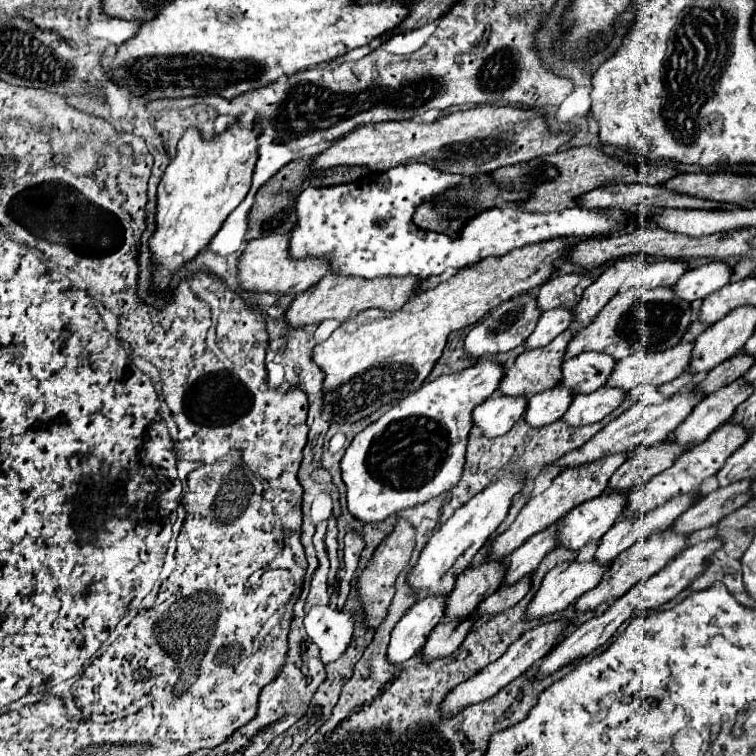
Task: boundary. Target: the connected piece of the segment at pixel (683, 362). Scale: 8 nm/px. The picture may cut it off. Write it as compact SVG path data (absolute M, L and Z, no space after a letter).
M680 342L674 348L664 352L636 352L628 358L616 362L612 376L608 378L608 386L622 388L630 392L638 384L654 384L662 386L674 378L678 378L690 364L694 342Z

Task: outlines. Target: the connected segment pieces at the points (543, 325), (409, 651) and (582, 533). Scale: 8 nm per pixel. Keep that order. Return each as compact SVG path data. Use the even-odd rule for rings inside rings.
M554 308L554 310L542 312L536 330L526 340L526 350L546 346L546 342L552 342L558 334L562 334L572 320L574 320L574 310Z
M422 598L402 616L392 630L388 646L390 662L404 662L422 650L428 634L442 620L442 606L446 606L446 598Z
M610 492L596 496L558 522L558 546L580 550L592 540L600 540L624 514L628 492Z

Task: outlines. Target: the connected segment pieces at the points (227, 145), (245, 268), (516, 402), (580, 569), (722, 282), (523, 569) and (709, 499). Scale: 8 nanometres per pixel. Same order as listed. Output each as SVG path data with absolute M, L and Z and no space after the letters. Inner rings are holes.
M234 122L228 126L222 134L204 140L200 134L200 128L190 126L184 136L178 142L176 156L168 164L160 184L158 184L158 214L156 214L156 232L150 240L152 250L152 262L156 266L154 274L154 286L156 290L166 290L172 274L190 258L194 258L202 248L208 246L208 242L216 236L224 220L236 210L236 206L244 200L244 196L250 190L252 184L252 172L258 160L258 128L256 124L242 126L240 122Z
M274 234L266 238L250 240L242 260L238 264L240 284L246 290L254 292L280 292L280 294L300 294L314 286L328 270L326 262L318 262L318 258L290 258L290 234Z
M496 396L484 400L480 406L474 408L474 424L484 430L484 436L494 438L506 434L516 420L524 414L528 406L526 396Z
M572 560L554 566L544 576L540 590L532 598L526 618L544 618L574 604L584 592L592 590L600 582L608 568L610 564L602 566L596 560Z
M708 262L694 270L688 270L674 286L674 292L682 300L698 300L726 286L732 278L732 268L726 262Z
M556 524L534 534L532 538L528 538L526 544L522 544L520 548L516 548L510 554L504 584L514 584L514 582L524 578L526 574L532 574L538 568L542 558L554 548L554 526Z
M742 480L702 496L690 510L686 510L674 522L672 530L680 534L692 534L696 530L718 524L724 516L742 508L746 502L750 502L752 498L750 486L752 486L752 480Z

